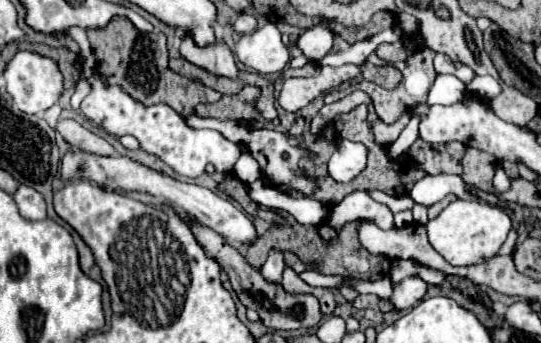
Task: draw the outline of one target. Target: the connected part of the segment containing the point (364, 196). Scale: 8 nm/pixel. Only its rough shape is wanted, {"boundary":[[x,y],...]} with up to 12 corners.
{"boundary":[[355,191],[331,207],[335,231],[349,221],[393,229],[393,213],[367,191]]}

